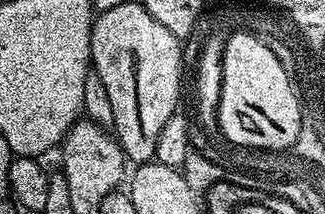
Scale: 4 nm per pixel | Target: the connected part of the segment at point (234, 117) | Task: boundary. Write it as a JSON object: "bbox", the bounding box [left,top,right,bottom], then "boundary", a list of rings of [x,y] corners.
{"bbox":[217,30,303,152],"boundary":[[[237,30],[226,41],[222,53],[221,100],[218,103],[217,121],[221,131],[236,147],[256,149],[258,152],[284,152],[292,148],[301,131],[303,104],[298,88],[283,62],[260,34]]]}

